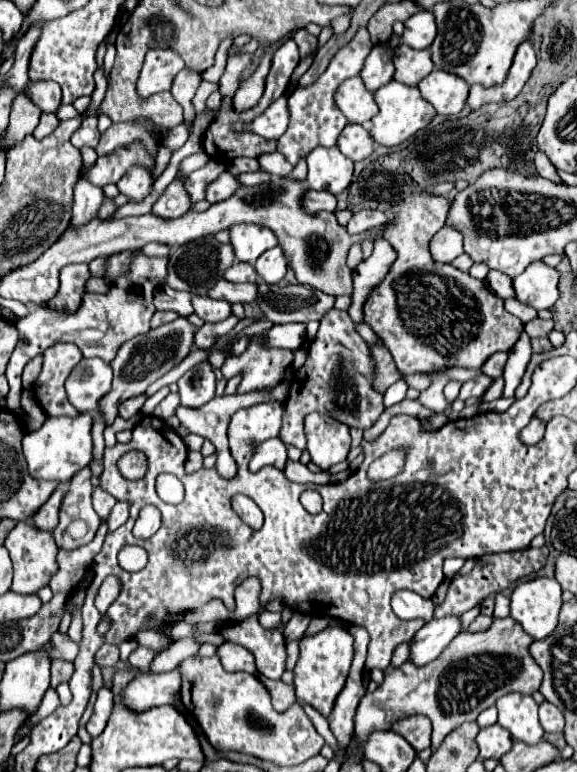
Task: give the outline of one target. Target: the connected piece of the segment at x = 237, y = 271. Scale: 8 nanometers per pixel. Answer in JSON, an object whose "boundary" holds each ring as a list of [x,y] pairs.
{"boundary":[[[233,262],[233,266],[225,272],[225,280],[229,280],[229,282],[257,282],[259,276],[257,276],[253,264]]]}

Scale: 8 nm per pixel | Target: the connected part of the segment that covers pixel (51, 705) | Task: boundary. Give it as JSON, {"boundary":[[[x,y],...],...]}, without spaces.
{"boundary":[[[49,688],[43,696],[43,702],[41,702],[41,708],[39,708],[37,716],[33,718],[33,724],[37,724],[41,718],[47,718],[57,706],[59,706],[59,694],[57,694],[55,688]]]}

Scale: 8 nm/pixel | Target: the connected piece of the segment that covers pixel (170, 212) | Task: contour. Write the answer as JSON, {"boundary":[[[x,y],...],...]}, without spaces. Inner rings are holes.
{"boundary":[[[173,180],[167,190],[163,192],[163,196],[155,202],[153,206],[153,214],[157,218],[163,218],[163,220],[173,220],[173,218],[179,218],[183,216],[187,210],[189,210],[189,198],[187,198],[187,192],[183,188],[183,180]]]}

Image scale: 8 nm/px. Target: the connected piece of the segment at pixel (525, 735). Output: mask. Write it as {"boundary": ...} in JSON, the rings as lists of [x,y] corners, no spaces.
{"boundary":[[[511,692],[497,700],[499,724],[511,732],[513,740],[537,744],[543,738],[543,728],[537,718],[537,704],[531,696]]]}

